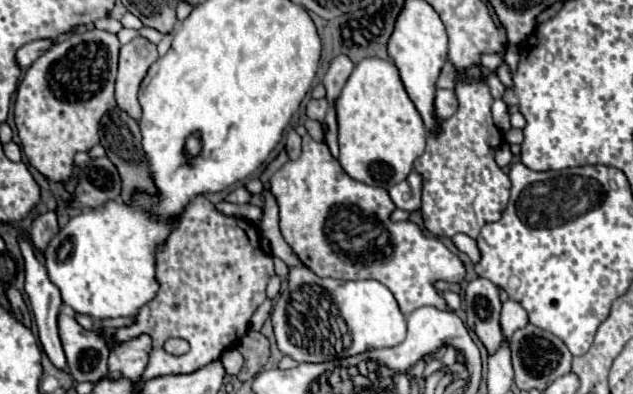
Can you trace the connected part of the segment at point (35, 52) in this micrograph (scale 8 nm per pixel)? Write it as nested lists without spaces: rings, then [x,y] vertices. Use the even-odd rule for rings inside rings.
[[[40,38],[40,40],[34,40],[34,42],[24,44],[24,46],[18,50],[18,54],[16,54],[16,60],[18,60],[20,68],[22,68],[22,70],[28,70],[30,64],[32,64],[36,58],[40,58],[44,52],[48,52],[52,46],[54,46],[54,40],[52,40],[52,38]]]

